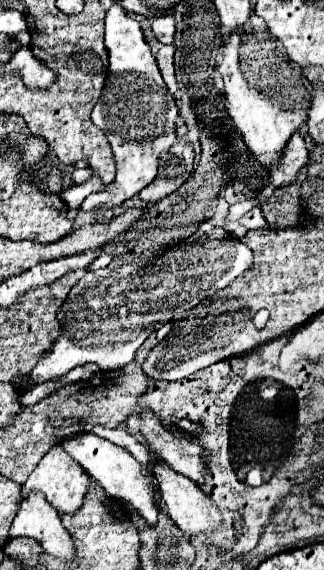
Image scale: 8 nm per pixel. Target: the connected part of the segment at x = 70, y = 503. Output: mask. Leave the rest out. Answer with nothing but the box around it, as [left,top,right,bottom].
[22,445,88,515]

